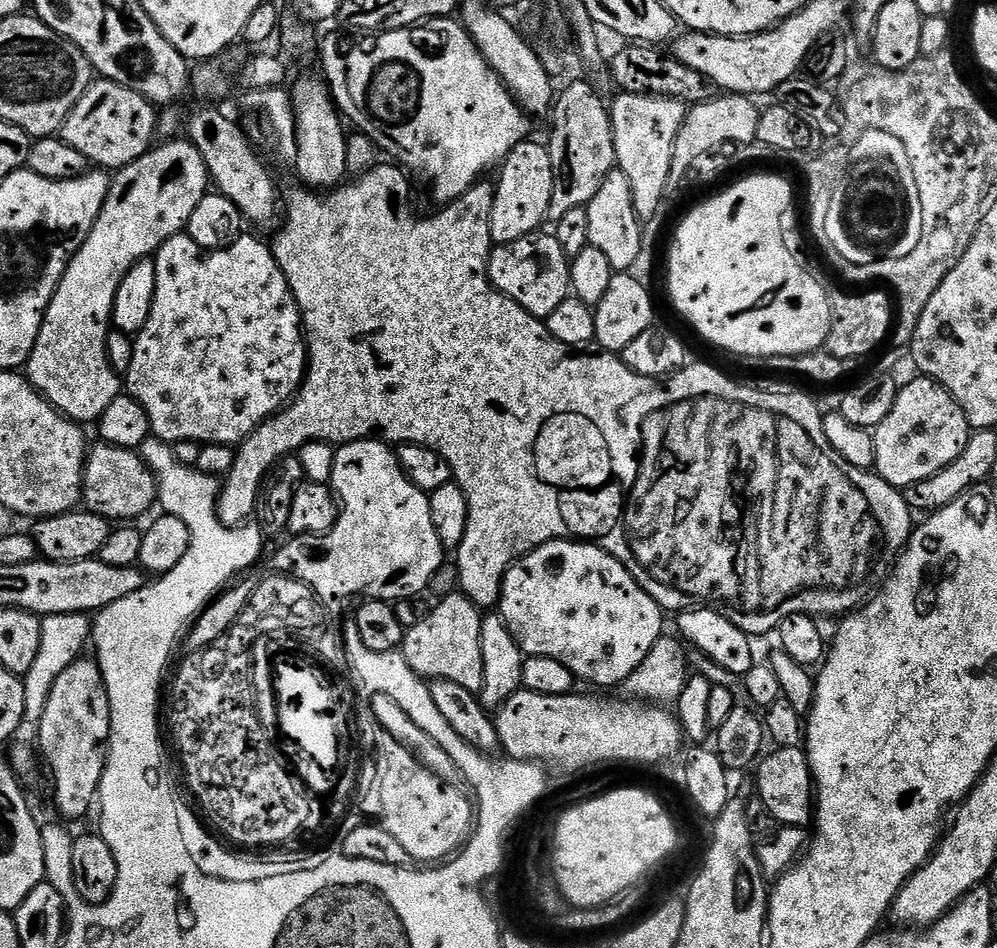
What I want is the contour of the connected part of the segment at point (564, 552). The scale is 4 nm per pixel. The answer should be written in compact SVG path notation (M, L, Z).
M572 538L551 540L541 548L529 552L528 555L519 557L516 563L509 568L508 573L504 575L504 588L500 592L498 612L504 617L510 634L514 634L514 638L520 649L524 651L525 657L554 658L558 662L562 662L562 666L566 666L566 670L573 672L577 681L584 683L585 680L586 683L597 684L600 688L612 688L615 684L616 687L623 685L624 681L630 678L630 674L634 674L634 670L638 670L638 666L642 666L642 662L650 654L654 642L658 642L666 632L666 628L664 628L665 613L656 600L650 598L650 594L646 594L646 590L640 588L639 582L628 573L624 564L614 559L610 553L605 552L600 545L591 542L577 542Z

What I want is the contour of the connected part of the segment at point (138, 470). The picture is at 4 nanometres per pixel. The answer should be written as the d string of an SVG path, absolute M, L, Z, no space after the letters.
M97 443L97 448L87 453L84 466L82 504L85 509L109 522L136 522L158 504L156 475L148 469L139 451L115 448L113 444Z

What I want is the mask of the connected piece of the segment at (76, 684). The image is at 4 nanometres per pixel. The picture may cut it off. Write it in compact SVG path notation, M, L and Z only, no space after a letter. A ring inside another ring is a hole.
M76 659L51 686L48 700L42 712L42 718L36 725L41 757L48 762L54 780L54 802L59 814L66 820L80 820L95 805L99 795L100 782L108 760L108 742L110 734L110 704L106 692L104 676L100 665L93 659Z

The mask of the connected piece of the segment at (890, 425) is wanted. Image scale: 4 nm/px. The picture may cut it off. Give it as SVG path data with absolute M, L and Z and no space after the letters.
M915 379L901 387L894 402L894 410L890 410L886 419L874 429L874 471L890 486L901 490L950 466L950 462L954 462L954 458L964 452L970 435L966 414L962 414L962 406L958 406L954 397L937 380Z

